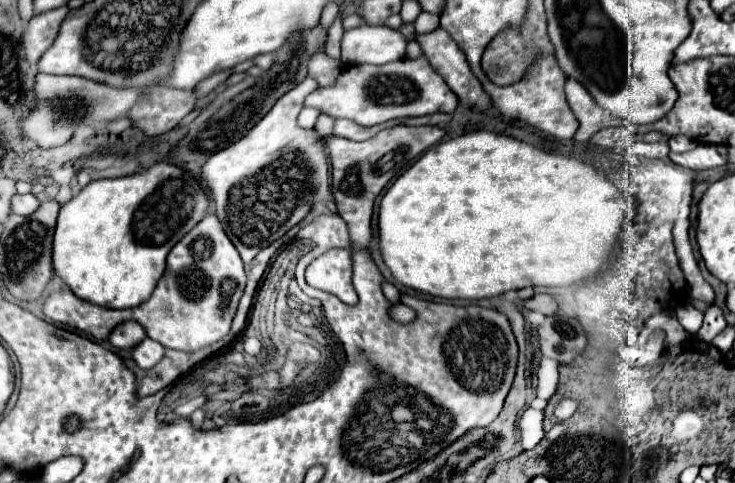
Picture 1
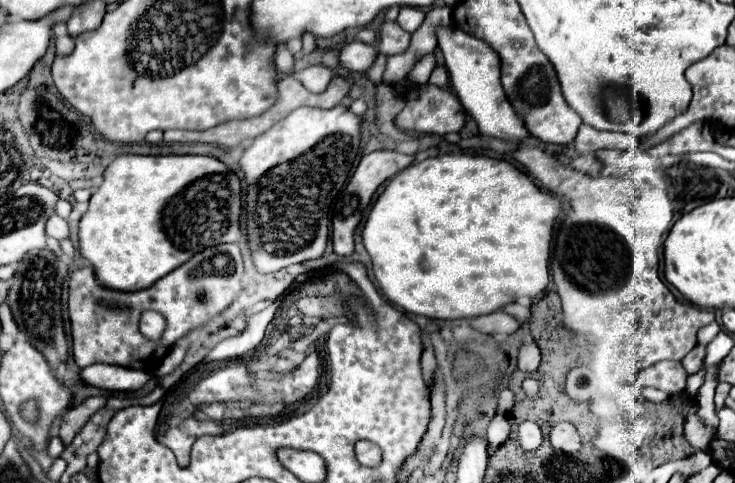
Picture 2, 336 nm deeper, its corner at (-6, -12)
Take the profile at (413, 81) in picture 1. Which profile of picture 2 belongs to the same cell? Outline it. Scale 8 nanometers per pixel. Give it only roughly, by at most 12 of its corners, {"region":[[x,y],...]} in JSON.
{"region":[[428,82],[394,118],[400,130],[446,136],[464,128],[450,88]]}

